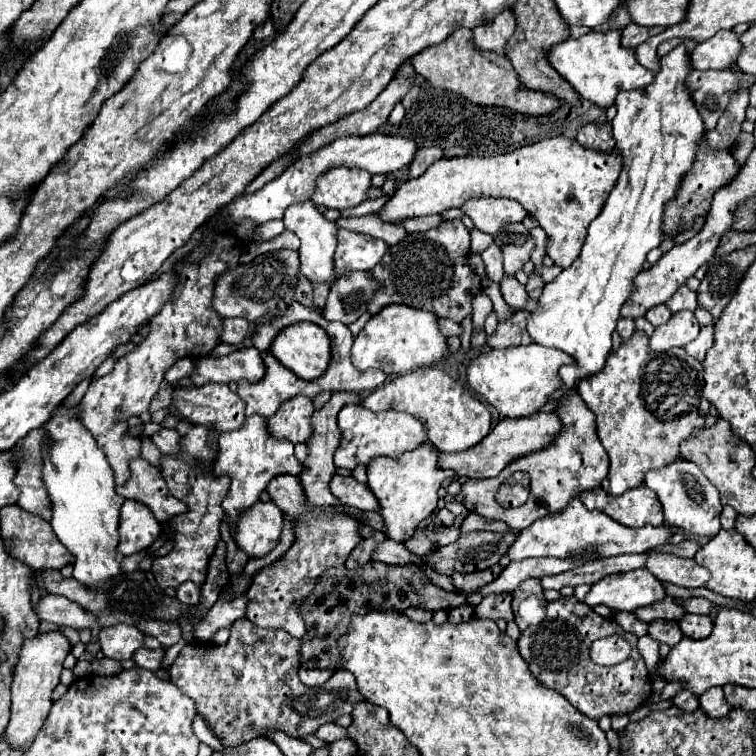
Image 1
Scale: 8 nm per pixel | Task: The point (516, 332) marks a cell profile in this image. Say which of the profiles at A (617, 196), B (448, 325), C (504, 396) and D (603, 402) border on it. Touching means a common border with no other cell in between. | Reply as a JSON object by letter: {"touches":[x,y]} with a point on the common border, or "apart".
{"A":{"touches":[527,329]},"B":"apart","C":{"touches":[511,346]},"D":"apart"}

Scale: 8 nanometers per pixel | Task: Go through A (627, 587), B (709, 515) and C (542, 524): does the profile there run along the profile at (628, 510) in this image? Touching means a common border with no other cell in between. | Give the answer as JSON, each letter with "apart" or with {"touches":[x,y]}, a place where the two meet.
{"A":"apart","B":{"touches":[658,499]},"C":{"touches":[613,519]}}

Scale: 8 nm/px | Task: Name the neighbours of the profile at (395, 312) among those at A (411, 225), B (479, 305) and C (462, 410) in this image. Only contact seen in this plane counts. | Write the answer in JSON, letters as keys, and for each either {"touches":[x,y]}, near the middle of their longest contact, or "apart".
{"A":"apart","B":"apart","C":{"touches":[412,370]}}

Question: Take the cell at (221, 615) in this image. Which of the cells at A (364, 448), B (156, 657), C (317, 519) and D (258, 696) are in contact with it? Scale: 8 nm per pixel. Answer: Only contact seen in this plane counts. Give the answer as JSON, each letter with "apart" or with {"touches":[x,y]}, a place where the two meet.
{"A":"apart","B":"apart","C":{"touches":[246,606]},"D":{"touches":[201,641]}}

